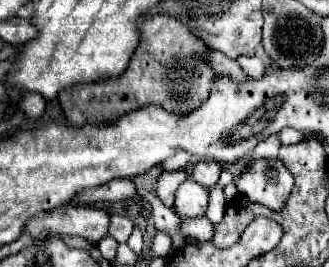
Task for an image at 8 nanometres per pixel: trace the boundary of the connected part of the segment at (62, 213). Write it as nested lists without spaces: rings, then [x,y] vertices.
[[[93,205],[85,207],[57,207],[53,211],[39,213],[25,223],[25,233],[33,239],[41,239],[47,233],[51,235],[81,235],[97,243],[109,227],[109,213]]]

